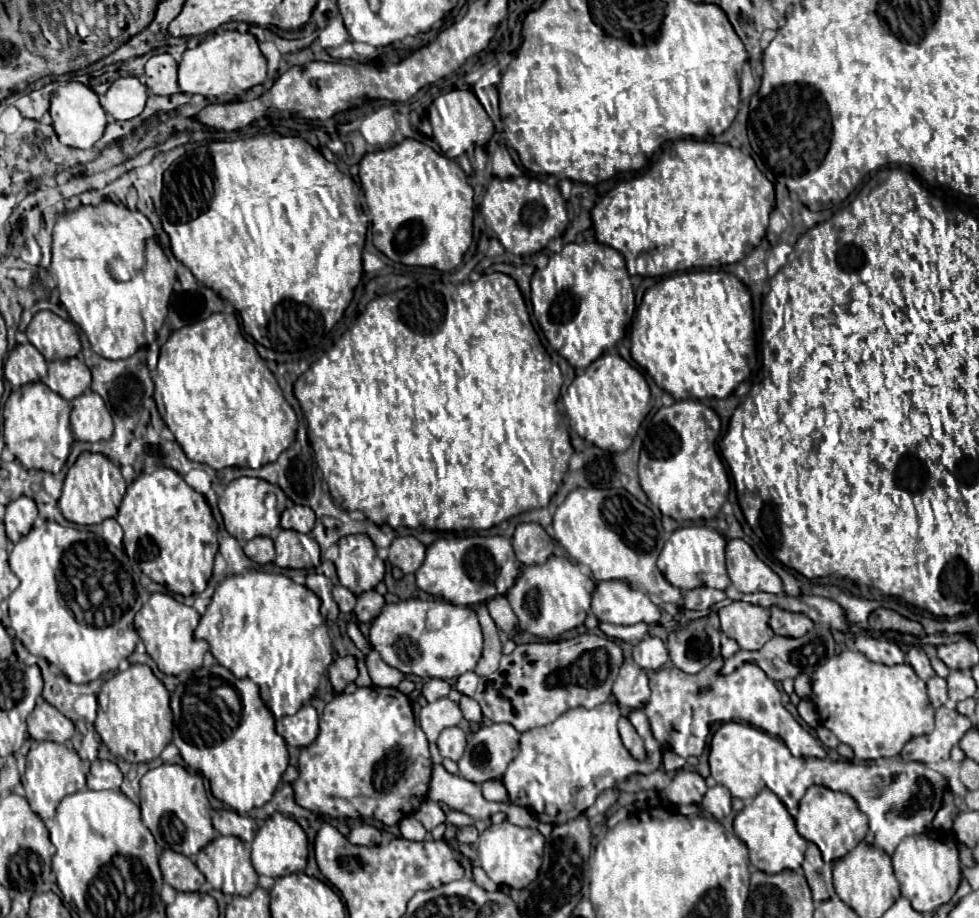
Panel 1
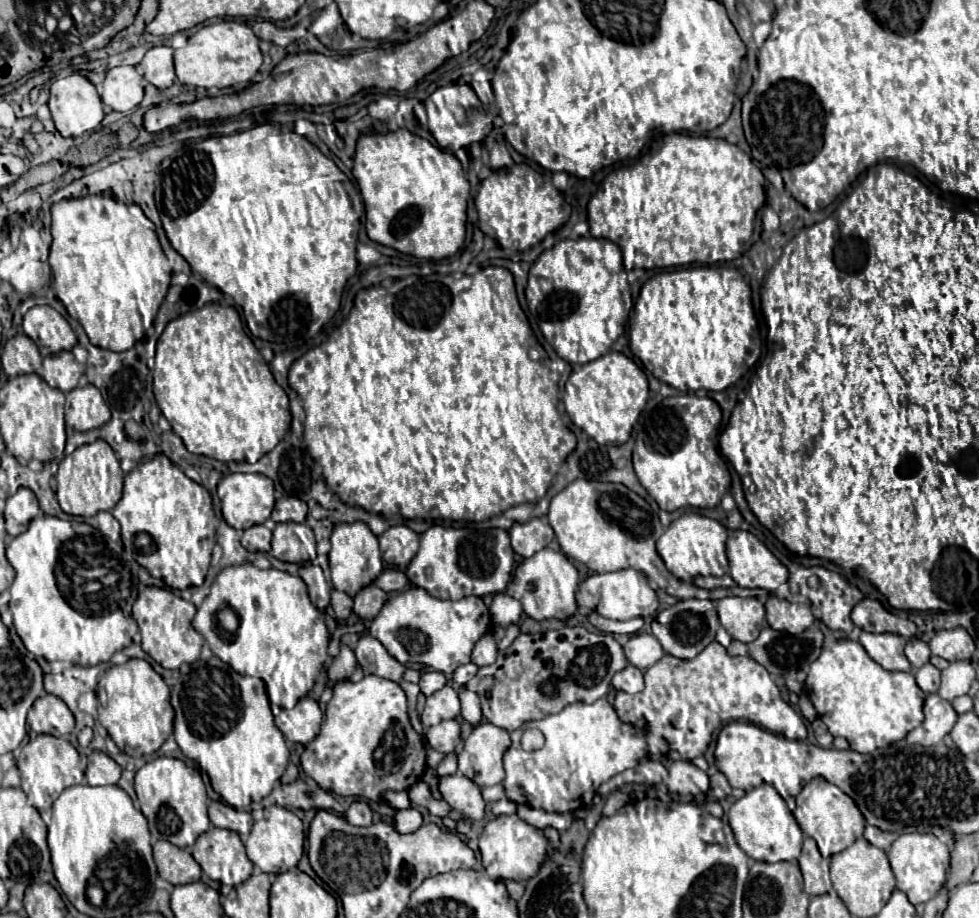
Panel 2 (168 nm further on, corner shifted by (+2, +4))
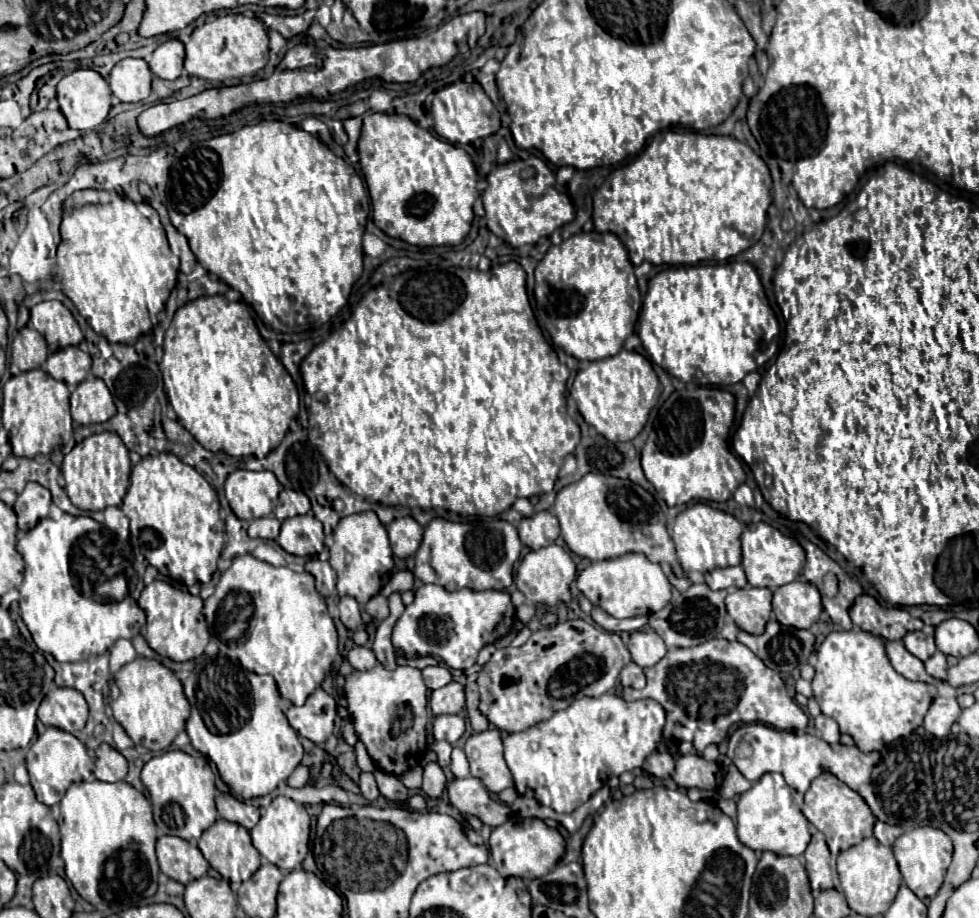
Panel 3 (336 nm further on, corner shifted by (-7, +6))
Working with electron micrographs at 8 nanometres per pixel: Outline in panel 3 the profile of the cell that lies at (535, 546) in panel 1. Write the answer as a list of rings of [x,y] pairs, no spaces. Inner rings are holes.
[[[536,512],[530,518],[522,518],[518,524],[518,536],[524,546],[530,550],[540,550],[544,546],[550,546],[560,536],[560,524],[558,518],[550,512]]]

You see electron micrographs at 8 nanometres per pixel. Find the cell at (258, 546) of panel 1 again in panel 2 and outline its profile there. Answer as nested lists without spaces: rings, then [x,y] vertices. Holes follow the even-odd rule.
[[[263,524],[251,526],[251,528],[247,528],[247,530],[243,532],[241,544],[243,544],[249,552],[269,552],[269,550],[271,550],[271,530],[265,528]]]

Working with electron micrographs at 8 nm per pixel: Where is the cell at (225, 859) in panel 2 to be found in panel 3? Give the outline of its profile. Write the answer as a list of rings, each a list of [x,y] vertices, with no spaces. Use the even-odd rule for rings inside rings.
[[[222,818],[202,834],[198,848],[222,878],[238,872],[240,880],[248,880],[260,868],[260,854],[252,846],[248,830]]]

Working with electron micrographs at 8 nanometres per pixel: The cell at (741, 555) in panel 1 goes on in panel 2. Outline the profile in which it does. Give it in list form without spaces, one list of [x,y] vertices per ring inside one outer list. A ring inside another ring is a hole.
[[[733,530],[727,540],[727,558],[729,558],[729,574],[741,588],[763,588],[775,592],[779,584],[787,582],[787,568],[779,562],[779,558],[751,532]]]

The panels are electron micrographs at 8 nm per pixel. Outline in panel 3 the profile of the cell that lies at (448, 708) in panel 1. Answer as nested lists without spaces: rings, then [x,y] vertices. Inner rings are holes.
[[[450,682],[430,696],[430,708],[434,716],[440,714],[460,714],[464,710],[464,686],[458,682]]]

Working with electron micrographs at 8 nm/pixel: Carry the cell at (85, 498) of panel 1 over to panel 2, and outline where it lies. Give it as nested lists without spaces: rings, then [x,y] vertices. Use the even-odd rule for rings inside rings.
[[[95,440],[91,444],[79,446],[73,454],[59,462],[57,478],[57,500],[61,510],[71,516],[95,516],[101,510],[113,510],[123,494],[123,472],[119,468],[119,458],[105,440]]]

